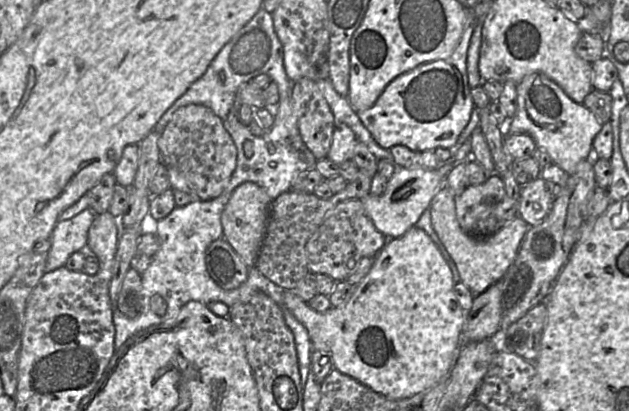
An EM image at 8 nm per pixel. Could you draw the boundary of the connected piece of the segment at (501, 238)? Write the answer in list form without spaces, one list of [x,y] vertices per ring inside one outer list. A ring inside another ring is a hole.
[[[441,185],[430,202],[429,210],[431,212],[432,227],[455,262],[460,281],[474,295],[484,292],[491,285],[501,280],[509,266],[513,263],[525,234],[531,227],[517,215],[491,236],[485,238],[470,236],[459,225],[455,210],[455,195],[447,185]]]

